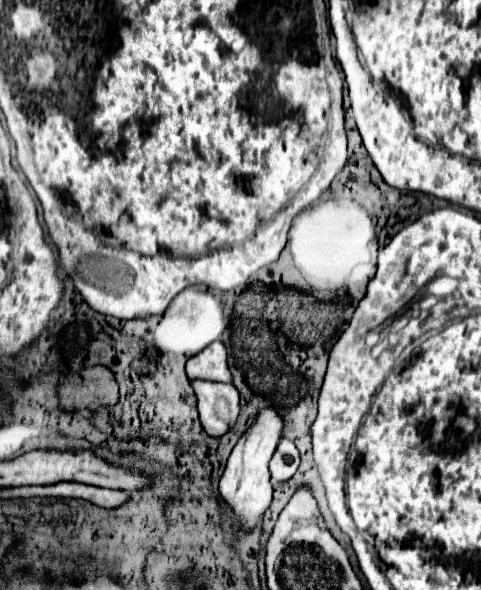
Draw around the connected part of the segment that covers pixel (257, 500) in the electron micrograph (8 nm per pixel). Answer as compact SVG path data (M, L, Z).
M266 408L260 410L258 420L246 434L238 440L234 446L226 470L220 478L220 496L224 502L230 506L238 520L238 534L250 534L258 524L262 522L266 510L272 504L272 484L270 484L270 472L268 472L268 462L278 446L278 440L282 436L282 418L278 416L276 410Z

